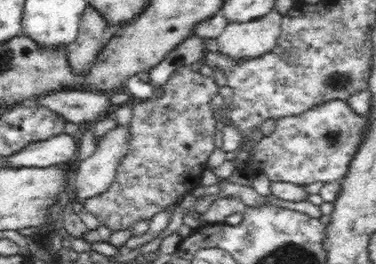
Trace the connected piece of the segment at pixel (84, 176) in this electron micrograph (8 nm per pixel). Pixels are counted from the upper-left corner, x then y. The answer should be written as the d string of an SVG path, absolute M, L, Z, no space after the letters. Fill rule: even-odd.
M116 126L98 140L92 156L80 161L72 176L76 202L100 196L114 182L116 168L129 149L129 127Z

